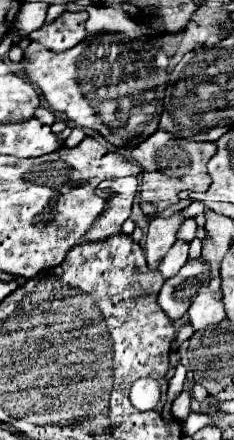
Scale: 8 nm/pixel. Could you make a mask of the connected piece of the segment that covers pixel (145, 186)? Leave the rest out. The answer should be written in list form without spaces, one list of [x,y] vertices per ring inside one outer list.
[[[158,130],[150,136],[150,140],[138,144],[132,150],[132,158],[142,168],[142,186],[140,186],[140,198],[154,204],[158,210],[178,204],[180,192],[206,192],[212,184],[212,178],[206,170],[208,160],[216,154],[214,142],[194,142],[194,140],[182,140],[182,138],[168,138],[164,130]]]

